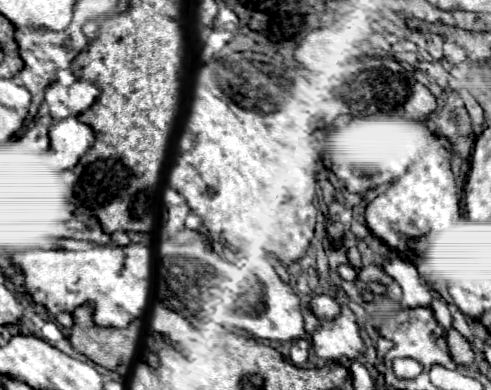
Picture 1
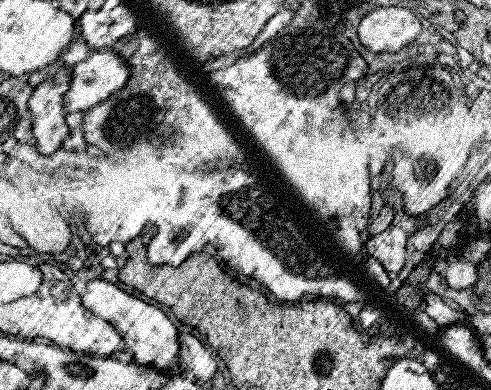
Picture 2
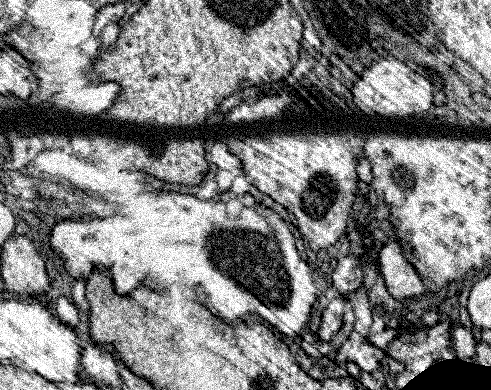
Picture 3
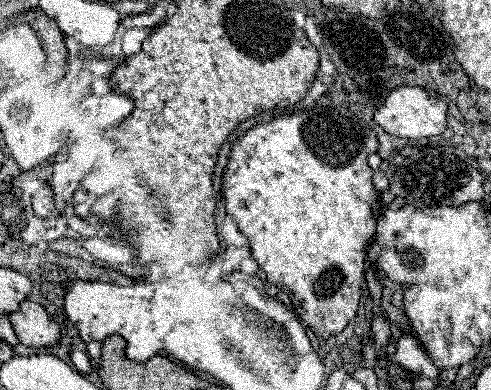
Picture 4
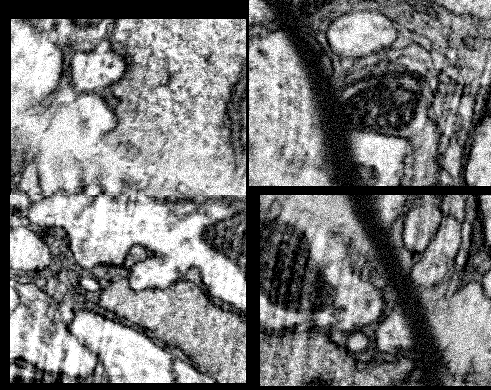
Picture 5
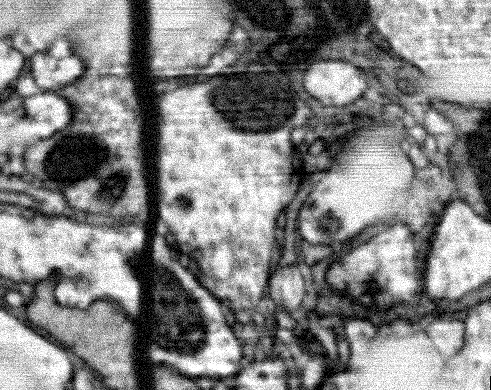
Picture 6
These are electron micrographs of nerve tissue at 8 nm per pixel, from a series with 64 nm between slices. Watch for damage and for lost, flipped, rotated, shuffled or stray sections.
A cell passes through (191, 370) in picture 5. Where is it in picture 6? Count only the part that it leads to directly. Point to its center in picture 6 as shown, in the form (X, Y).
(87, 389)

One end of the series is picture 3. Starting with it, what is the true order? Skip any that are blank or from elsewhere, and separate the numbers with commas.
3, 4, 1, 6, 2, 5

